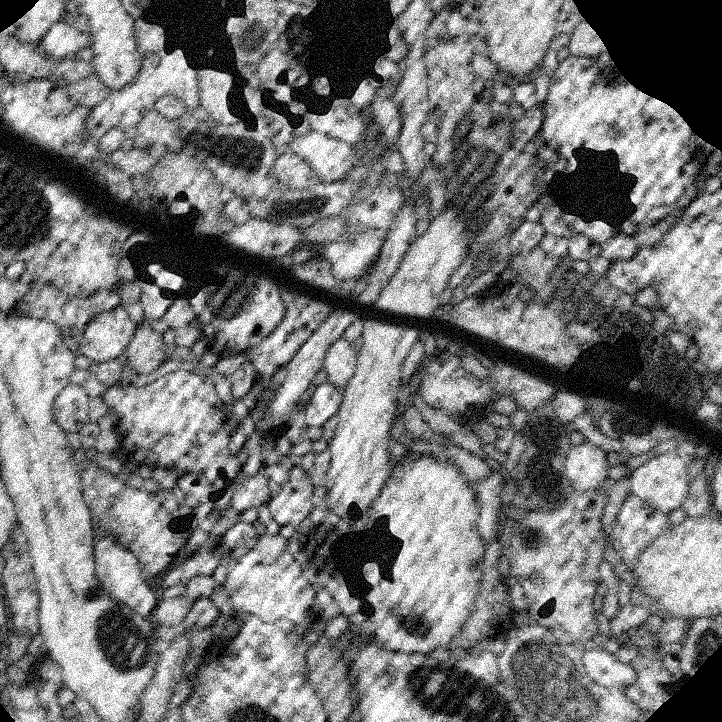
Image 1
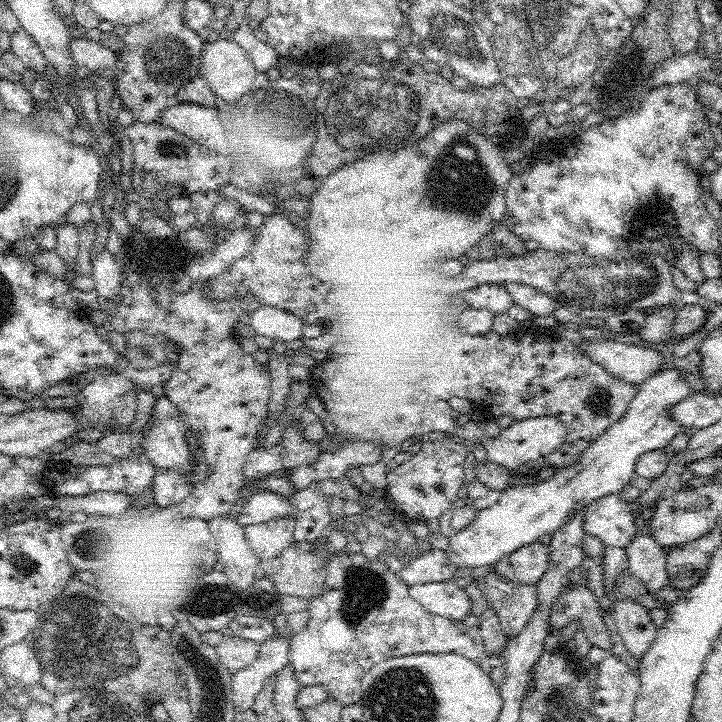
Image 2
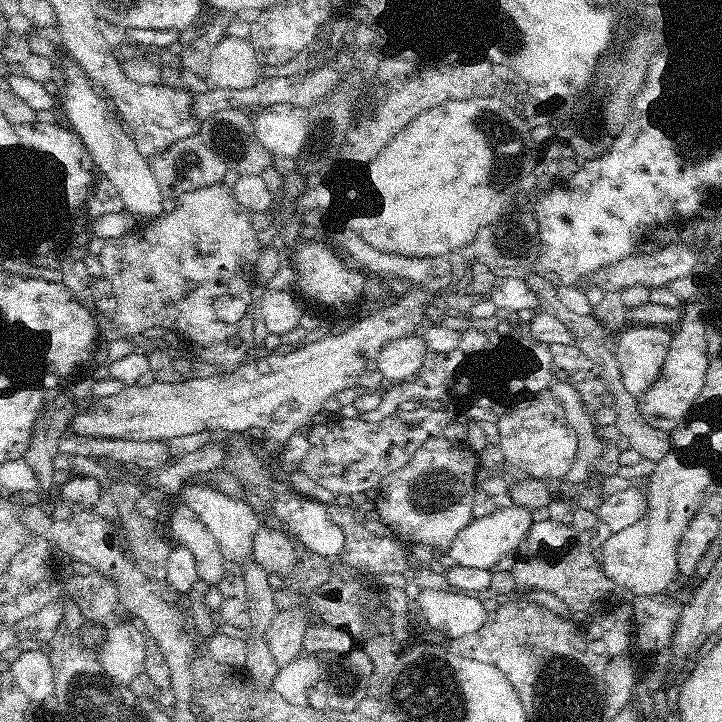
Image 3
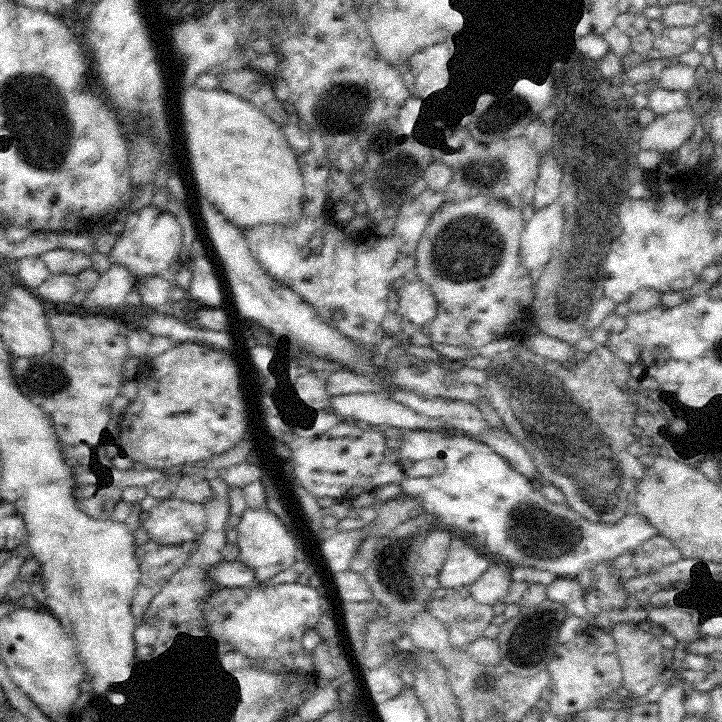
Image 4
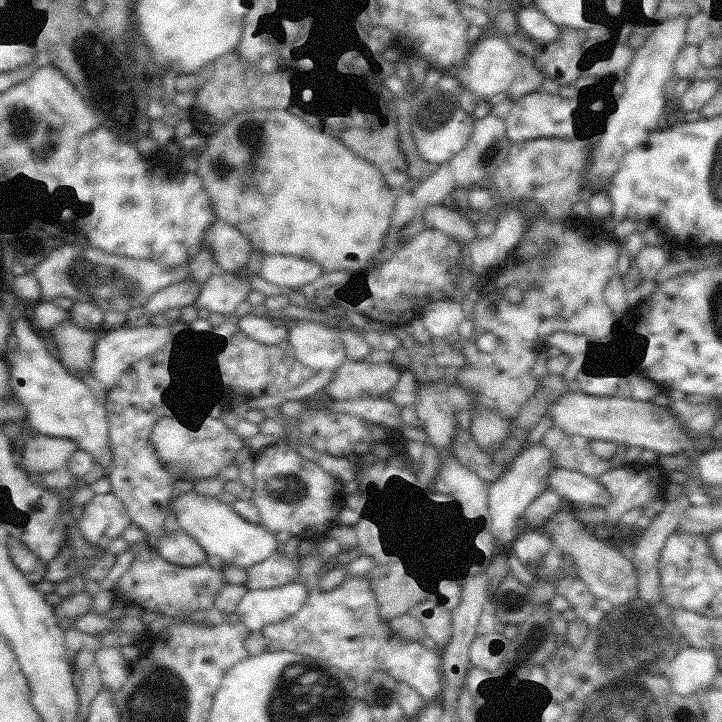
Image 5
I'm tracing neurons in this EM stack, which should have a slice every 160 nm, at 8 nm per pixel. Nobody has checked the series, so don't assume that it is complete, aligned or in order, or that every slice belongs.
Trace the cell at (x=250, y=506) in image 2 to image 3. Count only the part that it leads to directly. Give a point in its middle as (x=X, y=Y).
(x=310, y=520)

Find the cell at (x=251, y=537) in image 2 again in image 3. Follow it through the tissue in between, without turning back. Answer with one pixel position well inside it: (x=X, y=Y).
(x=272, y=551)

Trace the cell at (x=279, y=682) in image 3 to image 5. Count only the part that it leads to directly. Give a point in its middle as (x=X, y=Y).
(x=343, y=625)

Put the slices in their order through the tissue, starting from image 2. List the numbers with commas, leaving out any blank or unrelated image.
2, 5, 3, 1, 4

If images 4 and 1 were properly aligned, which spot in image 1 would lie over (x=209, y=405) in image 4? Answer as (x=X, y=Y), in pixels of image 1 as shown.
(x=197, y=423)

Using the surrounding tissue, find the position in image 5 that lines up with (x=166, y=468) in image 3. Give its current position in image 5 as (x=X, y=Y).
(x=555, y=468)

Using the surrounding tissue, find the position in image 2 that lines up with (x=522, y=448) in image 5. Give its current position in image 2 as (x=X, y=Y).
(x=199, y=448)

